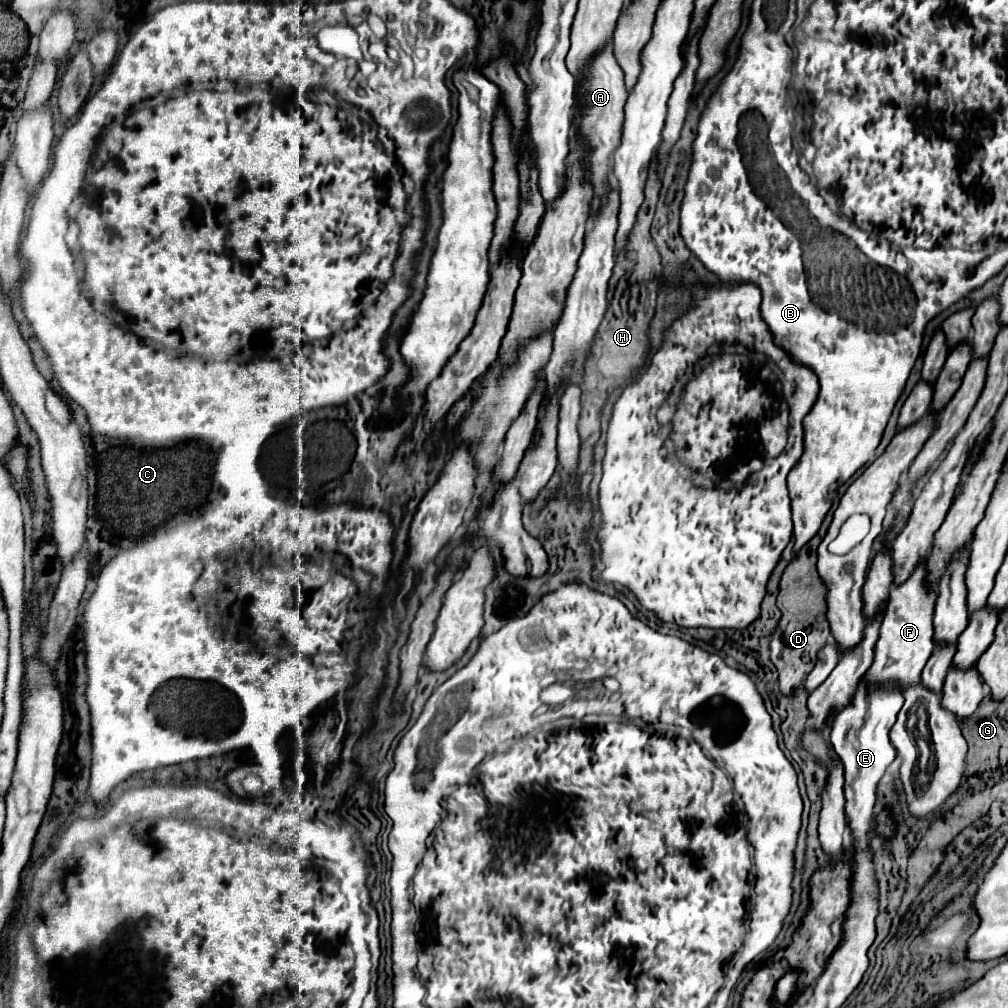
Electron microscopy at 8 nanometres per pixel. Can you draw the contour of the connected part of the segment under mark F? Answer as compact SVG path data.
M929 557L921 559L921 567L909 575L909 579L901 587L893 587L893 595L889 595L889 603L885 609L885 619L881 623L879 641L875 645L875 659L865 679L869 683L885 683L899 681L901 687L909 683L917 683L921 677L921 669L925 667L929 655L933 653L933 603L937 603L937 591L929 591L929 583L925 583L925 563Z

